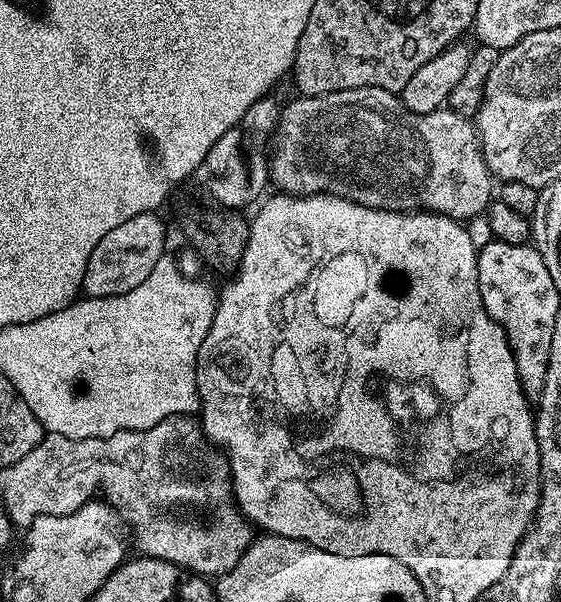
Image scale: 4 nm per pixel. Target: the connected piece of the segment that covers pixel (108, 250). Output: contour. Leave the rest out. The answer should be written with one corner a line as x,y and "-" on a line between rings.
157,212
141,213
128,223
120,223
116,231
108,231
104,239
98,241
96,251
86,264
86,274
82,277
81,292
87,297
111,297
132,291
132,287
140,287
148,275
152,275
152,267
160,263
167,252
166,225
158,218

